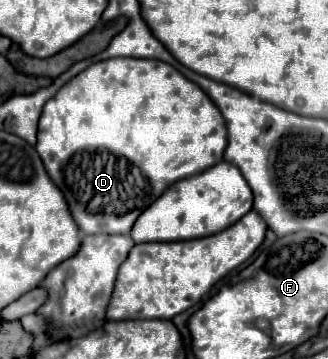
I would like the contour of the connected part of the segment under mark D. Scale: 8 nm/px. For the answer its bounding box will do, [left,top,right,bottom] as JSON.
[35,58,225,234]

